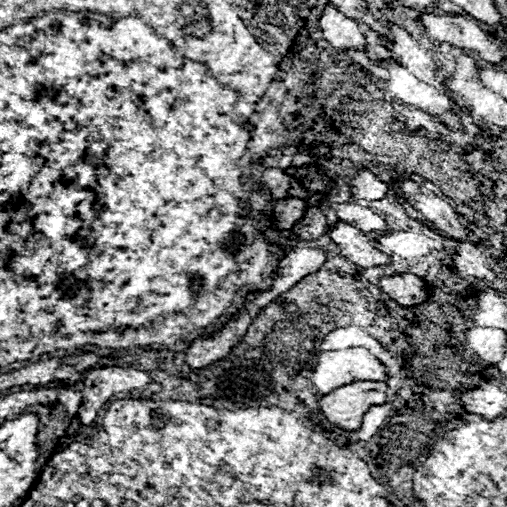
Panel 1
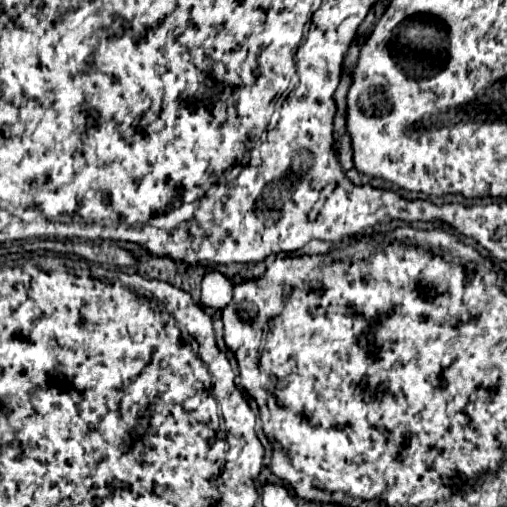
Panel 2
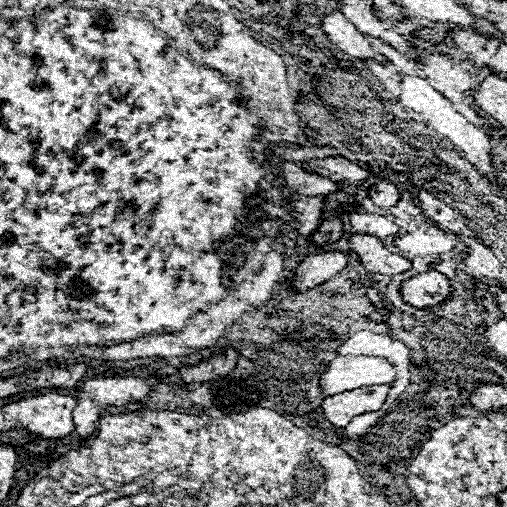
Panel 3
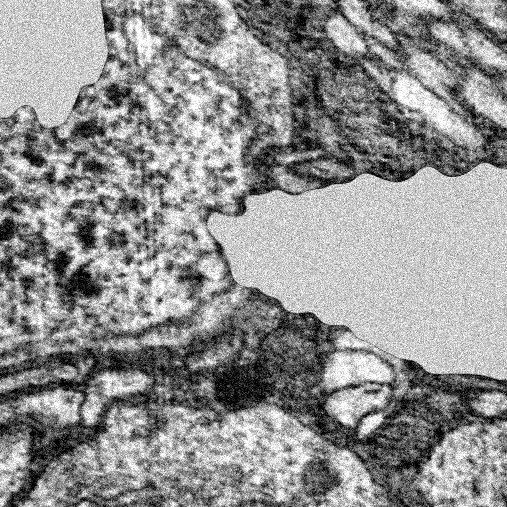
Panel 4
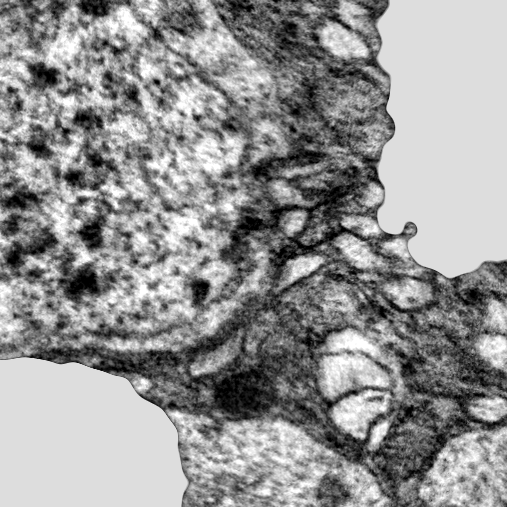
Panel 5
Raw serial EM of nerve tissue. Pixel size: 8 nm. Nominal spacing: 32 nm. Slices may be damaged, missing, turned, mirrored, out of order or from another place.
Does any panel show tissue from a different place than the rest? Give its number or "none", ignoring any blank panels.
2

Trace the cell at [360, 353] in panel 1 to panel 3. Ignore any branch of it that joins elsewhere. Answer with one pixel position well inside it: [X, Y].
[344, 375]

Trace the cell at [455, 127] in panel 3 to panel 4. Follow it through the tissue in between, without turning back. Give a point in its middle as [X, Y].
[409, 92]

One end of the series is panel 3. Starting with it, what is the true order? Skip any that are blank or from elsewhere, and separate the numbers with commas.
3, 4, 5, 1

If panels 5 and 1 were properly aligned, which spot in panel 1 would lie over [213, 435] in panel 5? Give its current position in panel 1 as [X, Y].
[215, 427]

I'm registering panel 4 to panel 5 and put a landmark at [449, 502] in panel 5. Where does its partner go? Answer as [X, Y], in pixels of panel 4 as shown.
[447, 495]

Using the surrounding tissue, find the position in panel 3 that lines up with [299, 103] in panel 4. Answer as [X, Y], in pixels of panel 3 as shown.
[298, 100]

